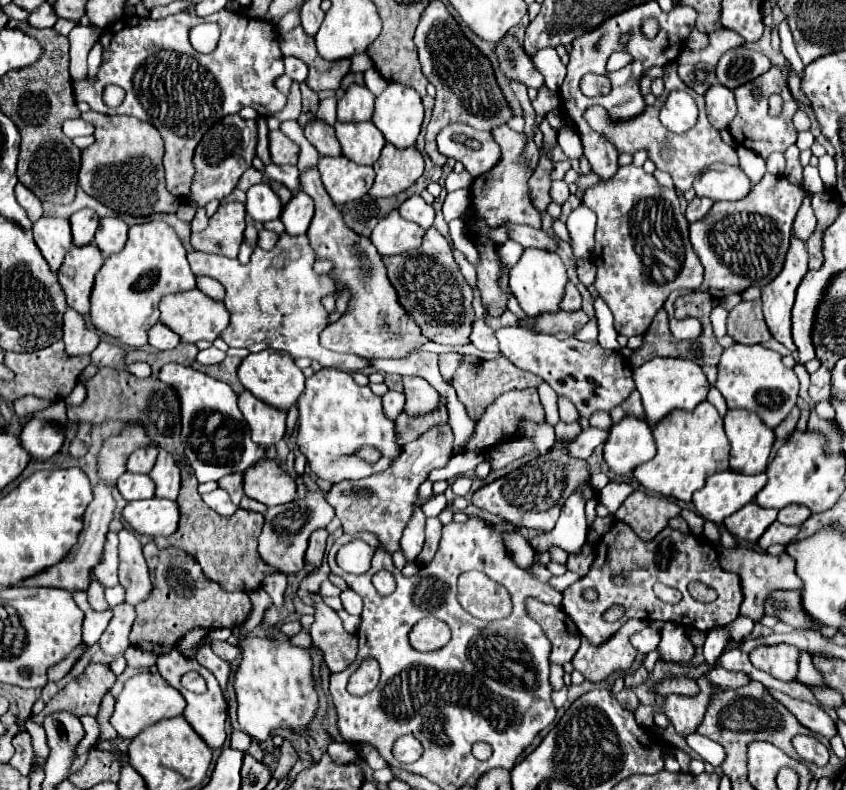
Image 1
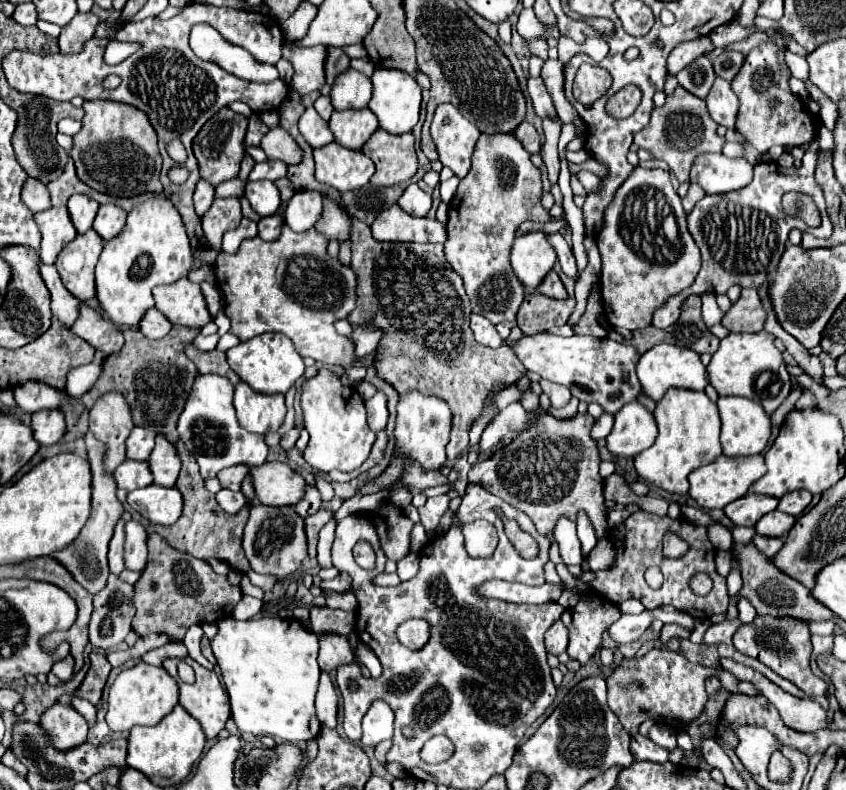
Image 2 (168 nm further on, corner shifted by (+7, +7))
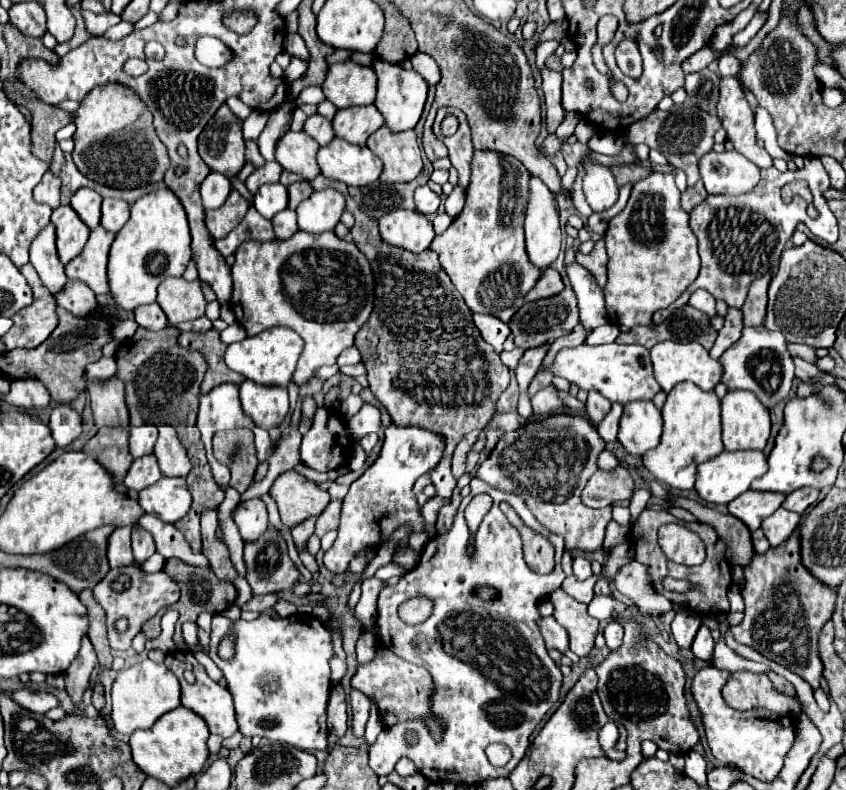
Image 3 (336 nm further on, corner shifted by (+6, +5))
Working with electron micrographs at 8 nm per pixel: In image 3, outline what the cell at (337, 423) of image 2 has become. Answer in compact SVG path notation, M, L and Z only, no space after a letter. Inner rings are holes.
M318 408L314 414L314 424L300 444L302 462L318 472L336 470L346 464L348 448L350 440L346 436L346 424L340 414Z

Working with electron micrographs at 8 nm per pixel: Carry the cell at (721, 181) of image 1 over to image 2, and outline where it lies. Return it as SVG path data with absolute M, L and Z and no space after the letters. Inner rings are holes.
M701 154L691 168L691 182L699 184L707 194L721 194L743 188L753 178L753 166L745 158L727 158L723 154Z

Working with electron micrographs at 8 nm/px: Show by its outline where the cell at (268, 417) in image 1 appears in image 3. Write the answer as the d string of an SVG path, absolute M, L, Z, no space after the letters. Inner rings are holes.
M252 380L240 384L240 400L244 412L260 428L276 428L288 414L288 392L286 388L262 388Z

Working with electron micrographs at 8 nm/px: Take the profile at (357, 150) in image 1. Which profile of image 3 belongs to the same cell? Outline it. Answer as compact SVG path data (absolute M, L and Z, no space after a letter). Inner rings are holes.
M374 104L352 106L352 108L338 110L332 124L334 124L334 132L338 138L364 146L368 136L384 124L384 116L378 112Z

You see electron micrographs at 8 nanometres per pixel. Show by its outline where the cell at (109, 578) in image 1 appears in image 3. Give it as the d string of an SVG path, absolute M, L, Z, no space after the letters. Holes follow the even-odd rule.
M130 526L114 528L114 532L108 538L108 562L112 568L134 564L130 548L130 530L132 530Z

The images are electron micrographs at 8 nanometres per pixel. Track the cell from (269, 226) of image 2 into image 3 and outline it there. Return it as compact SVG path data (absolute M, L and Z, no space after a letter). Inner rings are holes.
M286 208L282 210L280 214L276 214L272 218L272 224L274 224L274 232L276 232L276 238L278 240L288 240L290 236L294 236L298 232L298 224L296 224L296 212Z

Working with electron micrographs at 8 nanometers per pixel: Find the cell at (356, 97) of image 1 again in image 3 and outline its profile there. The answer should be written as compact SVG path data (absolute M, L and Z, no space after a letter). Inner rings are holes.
M352 60L338 62L328 66L322 90L336 108L372 104L376 98L376 72Z

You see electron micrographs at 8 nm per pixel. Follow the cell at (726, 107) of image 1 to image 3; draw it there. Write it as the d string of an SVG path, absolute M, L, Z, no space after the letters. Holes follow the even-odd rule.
M736 78L720 80L720 100L716 114L728 132L728 140L740 154L752 160L758 168L772 166L772 156L762 146L758 146L752 118L754 114Z

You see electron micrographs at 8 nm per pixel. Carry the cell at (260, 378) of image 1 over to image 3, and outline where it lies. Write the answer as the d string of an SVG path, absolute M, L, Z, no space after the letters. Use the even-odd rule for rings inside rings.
M276 326L270 330L264 330L256 336L248 336L240 342L234 342L228 346L226 350L226 366L258 384L266 384L266 386L288 386L292 380L292 374L296 370L296 362L302 354L304 348L304 340L290 328L284 326Z

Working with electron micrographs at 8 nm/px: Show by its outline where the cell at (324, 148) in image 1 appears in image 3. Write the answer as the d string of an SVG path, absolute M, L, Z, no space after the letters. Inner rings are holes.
M314 114L314 116L310 116L310 118L306 120L304 132L310 134L314 140L318 140L320 146L326 146L326 144L336 136L334 130L332 130L332 122L326 120L326 118L320 116L320 114Z

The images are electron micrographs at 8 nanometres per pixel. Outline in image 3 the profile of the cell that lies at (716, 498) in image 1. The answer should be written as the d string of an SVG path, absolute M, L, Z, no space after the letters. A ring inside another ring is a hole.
M742 450L742 452L720 452L718 456L702 462L698 466L698 480L696 480L696 490L698 494L706 500L706 502L714 502L714 504L728 504L732 502L736 496L740 496L742 492L746 492L750 488L750 482L754 478L764 476L768 470L768 462L766 456L762 452L750 452L750 450Z

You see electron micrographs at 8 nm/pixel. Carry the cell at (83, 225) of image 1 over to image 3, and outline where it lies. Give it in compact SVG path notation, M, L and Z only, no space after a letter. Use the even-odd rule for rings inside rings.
M80 188L72 194L72 208L78 212L82 222L94 230L100 224L100 204L102 196L92 188Z

